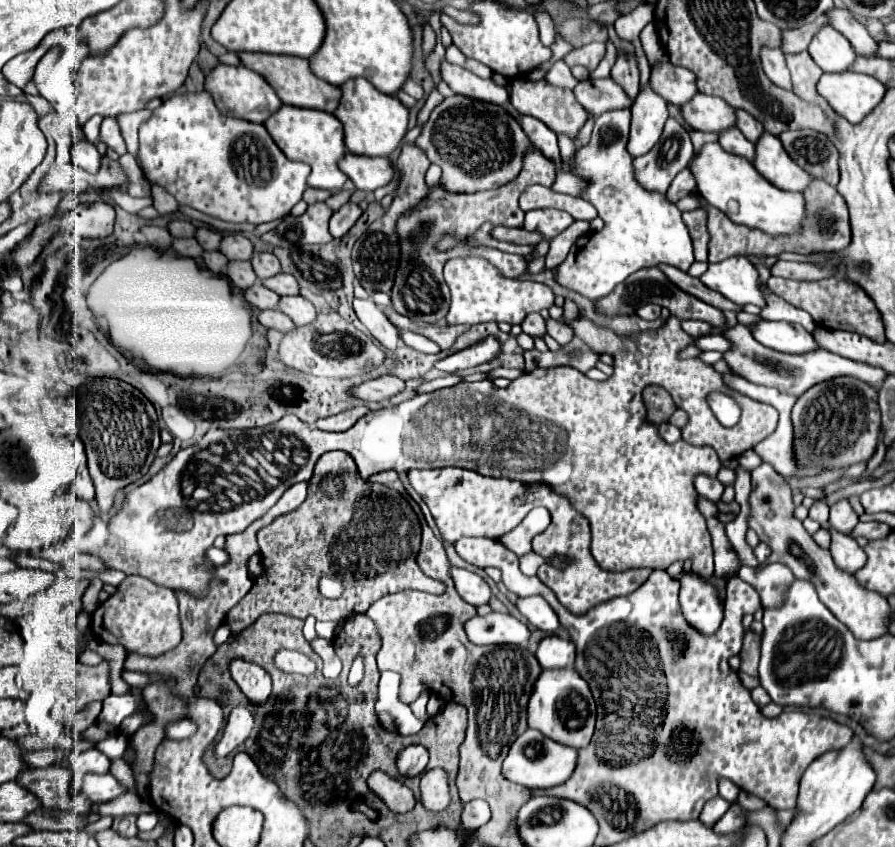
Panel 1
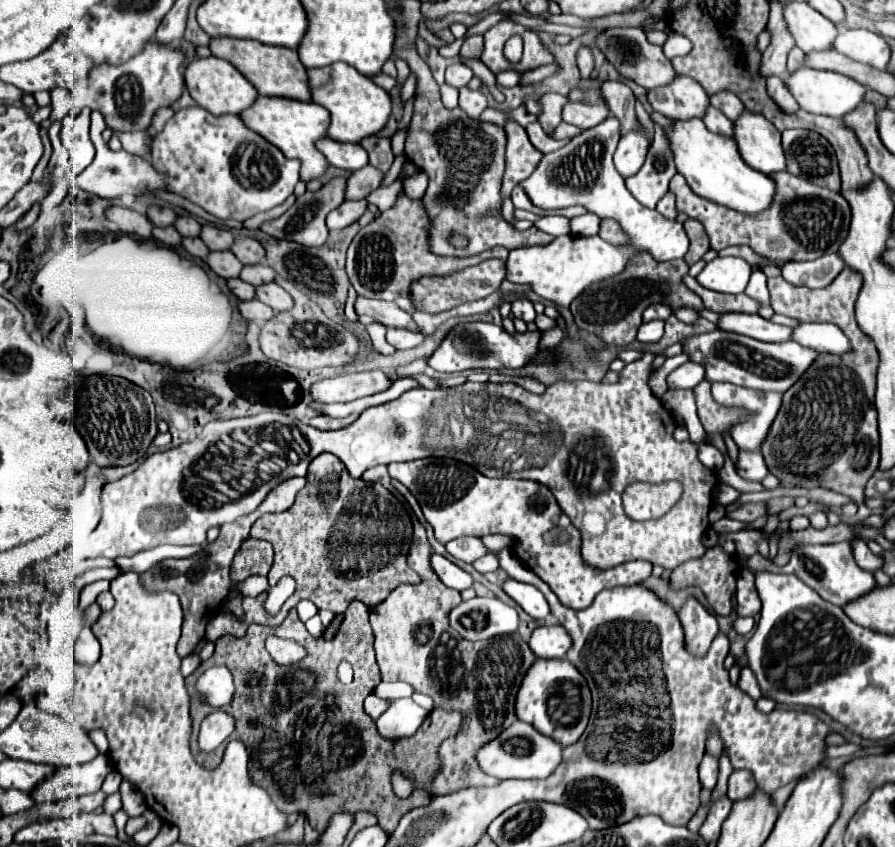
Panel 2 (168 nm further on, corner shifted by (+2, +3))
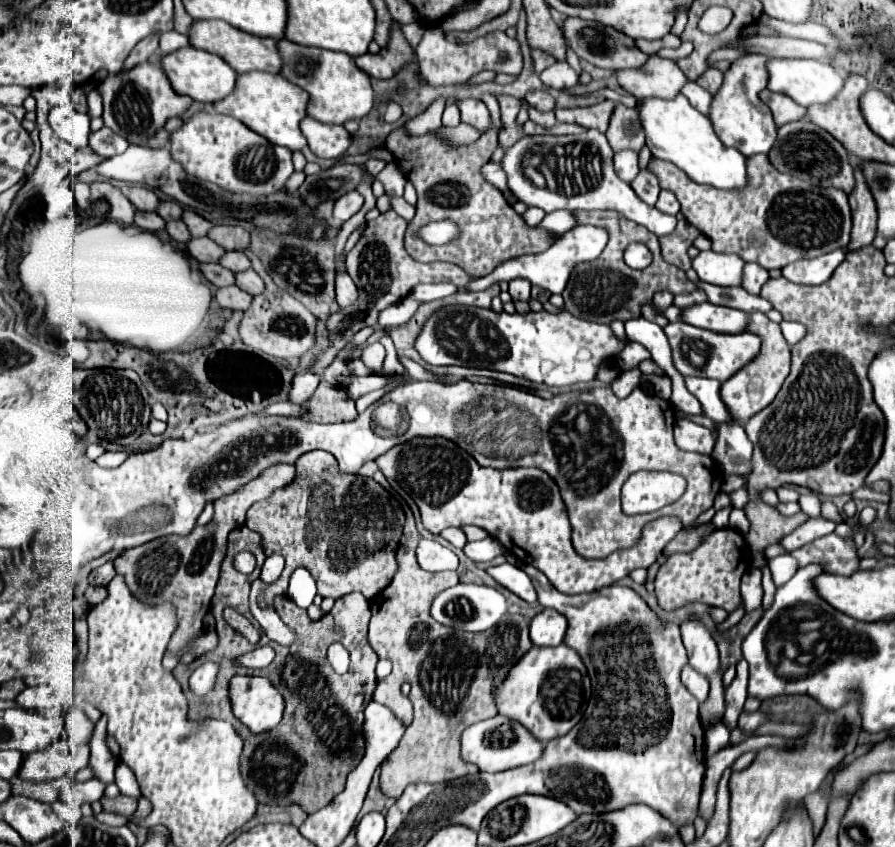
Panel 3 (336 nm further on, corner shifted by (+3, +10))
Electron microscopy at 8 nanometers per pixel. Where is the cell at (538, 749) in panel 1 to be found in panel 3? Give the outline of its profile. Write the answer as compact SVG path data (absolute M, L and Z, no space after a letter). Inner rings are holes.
M495 716L491 720L477 722L469 726L461 734L461 754L465 762L473 762L479 766L481 772L503 772L517 766L533 764L543 756L545 744L537 740L529 730L525 730L523 724L507 718L507 716Z

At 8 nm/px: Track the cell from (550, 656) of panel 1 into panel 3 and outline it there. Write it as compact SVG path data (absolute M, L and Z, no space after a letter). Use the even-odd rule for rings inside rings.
M545 608L531 620L531 642L535 646L559 646L567 632L567 620L557 610Z

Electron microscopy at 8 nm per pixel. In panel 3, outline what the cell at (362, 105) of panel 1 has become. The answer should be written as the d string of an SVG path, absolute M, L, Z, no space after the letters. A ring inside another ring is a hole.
M279 40L279 54L283 54L283 76L311 94L311 106L307 108L307 114L313 120L343 126L345 122L359 120L371 112L375 102L371 78L357 68L349 54L305 48L289 40Z

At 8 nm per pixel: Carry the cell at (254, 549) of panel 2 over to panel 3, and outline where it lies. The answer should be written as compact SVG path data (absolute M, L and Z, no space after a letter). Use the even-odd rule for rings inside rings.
M241 526L237 530L233 530L229 534L229 550L227 550L227 556L221 564L221 578L219 578L219 584L217 584L217 590L215 590L215 596L213 596L213 604L211 604L211 612L215 618L215 630L219 634L219 644L213 652L207 652L205 656L199 656L193 664L179 664L175 670L173 670L173 676L179 680L187 700L189 700L189 718L193 722L197 720L203 720L203 718L217 718L217 720L229 720L235 730L239 732L239 728L245 728L235 716L233 716L233 710L231 710L231 698L229 698L229 680L235 676L235 674L241 674L241 676L267 676L271 680L271 684L275 684L275 688L281 692L283 700L285 700L285 714L283 714L283 720L279 722L279 726L275 726L273 730L269 732L263 732L263 734L251 734L247 730L241 732L243 736L243 742L245 746L257 746L257 776L251 776L251 780L245 780L247 786L251 786L251 790L255 790L255 796L259 798L261 804L271 804L271 806L283 806L283 804L299 804L307 814L313 814L317 810L321 810L325 804L329 804L343 788L345 788L345 778L347 774L361 762L363 758L363 748L365 748L365 740L363 740L363 710L365 706L369 704L371 700L371 694L377 686L377 678L375 678L375 666L379 662L375 650L369 646L369 640L367 640L367 624L369 624L369 602L365 600L363 594L359 592L351 592L343 598L339 598L333 606L333 610L329 614L325 614L321 620L311 620L307 616L307 612L303 608L299 608L291 598L287 596L278 596L275 598L275 610L277 614L283 618L283 622L293 628L297 632L297 642L295 646L291 648L285 648L285 646L279 646L275 642L271 642L263 632L261 632L261 640L259 640L259 646L263 644L269 644L273 650L275 650L275 660L267 666L267 668L261 668L261 670L251 670L251 668L245 668L241 666L235 658L251 652L257 644L251 644L245 636L241 636L239 632L235 632L223 617L225 608L235 608L242 615L247 618L251 618L253 624L257 624L253 620L253 616L249 609L249 595L251 582L255 580L255 576L259 576L259 570L261 570L261 564L265 562L265 552L263 552L263 544L261 544L261 536L253 530L249 530L247 526ZM239 552L253 552L255 558L257 558L257 568L251 572L251 574L241 574L235 566L233 566L233 560ZM333 642L341 642L349 654L351 654L351 668L347 674L339 676L335 674L335 670L331 668L331 664L327 662L327 648L333 644ZM207 660L213 660L217 664L221 664L221 678L217 680L217 686L215 686L215 692L209 692L207 694L207 702L205 698L197 698L195 694L187 692L187 680L191 676L191 672L207 662Z

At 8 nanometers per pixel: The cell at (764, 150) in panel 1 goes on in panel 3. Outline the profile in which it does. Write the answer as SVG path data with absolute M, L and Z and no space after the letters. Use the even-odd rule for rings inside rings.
M747 54L731 64L731 70L727 70L723 80L723 90L713 96L711 102L711 122L723 138L725 146L737 148L745 156L753 154L769 154L769 150L775 144L777 138L777 126L773 122L771 110L759 100L759 92L767 86L769 74L767 74L767 62L769 58L765 54Z

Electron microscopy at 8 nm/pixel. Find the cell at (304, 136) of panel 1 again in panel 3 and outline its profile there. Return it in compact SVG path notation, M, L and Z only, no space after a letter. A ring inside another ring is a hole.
M241 74L237 76L237 86L227 100L215 102L211 110L241 120L253 132L265 136L277 146L285 146L291 152L301 152L307 146L307 140L303 138L299 124L307 118L307 106L309 94L279 74Z

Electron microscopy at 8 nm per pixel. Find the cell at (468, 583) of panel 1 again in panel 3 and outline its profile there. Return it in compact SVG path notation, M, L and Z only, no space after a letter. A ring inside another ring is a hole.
M421 540L417 546L417 560L419 566L427 572L443 572L443 570L457 570L459 560L457 556L441 546L435 540Z

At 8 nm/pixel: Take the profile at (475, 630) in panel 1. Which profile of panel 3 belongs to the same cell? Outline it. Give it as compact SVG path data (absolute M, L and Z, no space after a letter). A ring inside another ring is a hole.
M459 582L457 586L443 590L443 594L439 594L435 598L435 602L431 606L431 616L437 622L451 626L451 628L459 628L459 630L467 630L467 632L483 632L483 630L495 626L507 614L507 608L509 608L509 602L499 590L485 586L485 584L479 586L479 584Z

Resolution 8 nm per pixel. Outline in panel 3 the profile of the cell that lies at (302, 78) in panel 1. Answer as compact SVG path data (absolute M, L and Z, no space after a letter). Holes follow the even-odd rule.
M223 20L195 22L195 26L191 26L189 40L191 40L191 46L221 56L237 74L245 74L245 72L253 72L253 70L281 74L281 70L283 70L283 58L279 54L277 42L273 38L261 38L255 34L247 34L239 28L231 28L231 24L227 24Z

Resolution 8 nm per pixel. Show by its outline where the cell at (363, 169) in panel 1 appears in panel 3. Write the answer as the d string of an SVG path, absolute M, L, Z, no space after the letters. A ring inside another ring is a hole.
M305 118L301 126L309 148L319 158L343 158L349 150L353 136L343 126L323 126L313 118Z

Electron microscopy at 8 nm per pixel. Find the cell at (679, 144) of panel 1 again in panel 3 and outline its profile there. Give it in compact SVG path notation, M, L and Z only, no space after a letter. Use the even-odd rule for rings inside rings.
M643 168L637 174L637 178L631 182L631 188L647 204L655 204L657 202L657 196L659 196L659 190L661 190L659 188L659 178L649 168Z

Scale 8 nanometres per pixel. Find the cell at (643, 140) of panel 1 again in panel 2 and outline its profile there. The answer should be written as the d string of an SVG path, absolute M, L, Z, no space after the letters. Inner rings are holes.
M640 125L640 129L636 133L628 133L620 139L618 149L614 153L614 165L618 169L618 173L622 177L630 177L634 173L640 171L640 167L644 165L648 153L648 139L646 139L646 131Z

